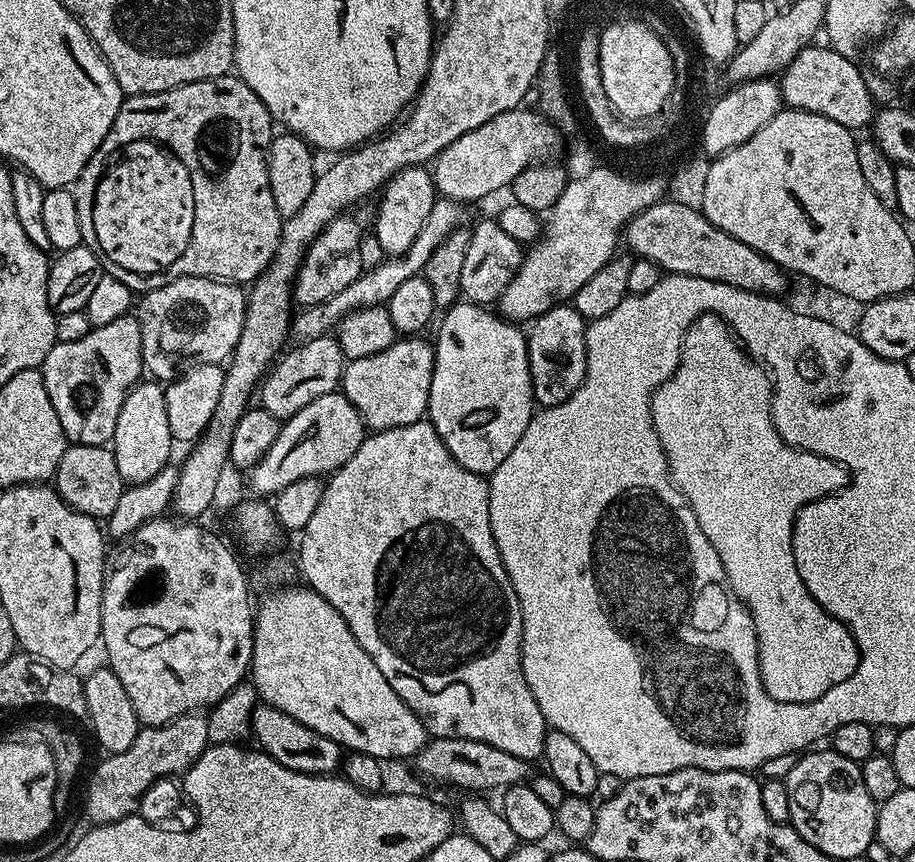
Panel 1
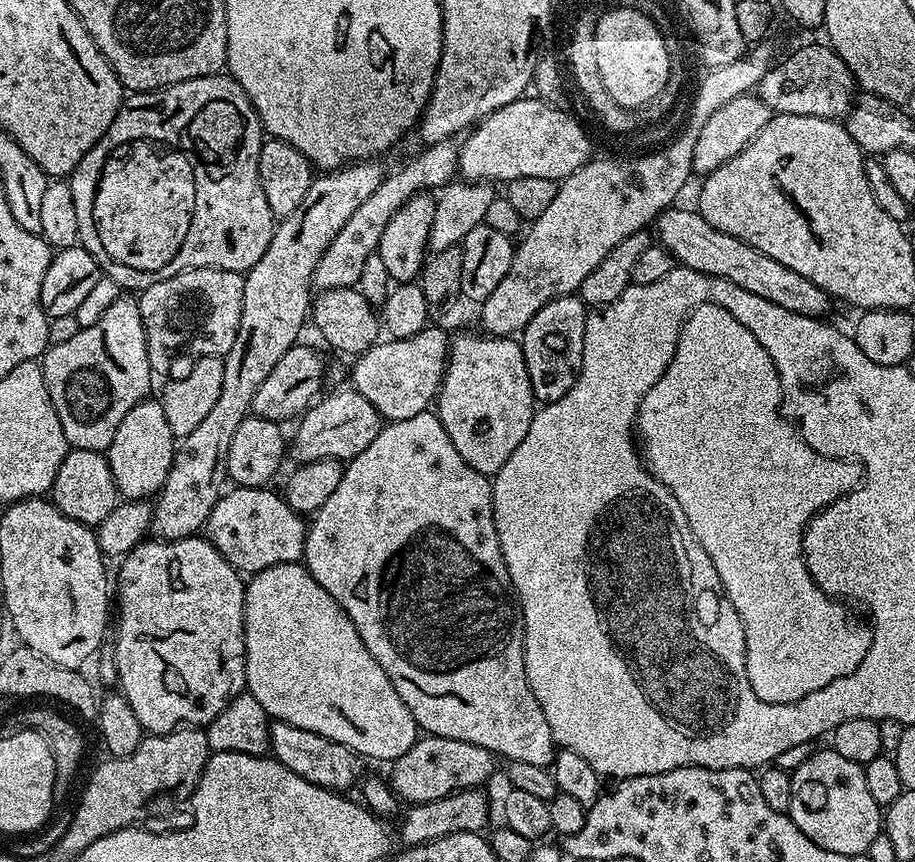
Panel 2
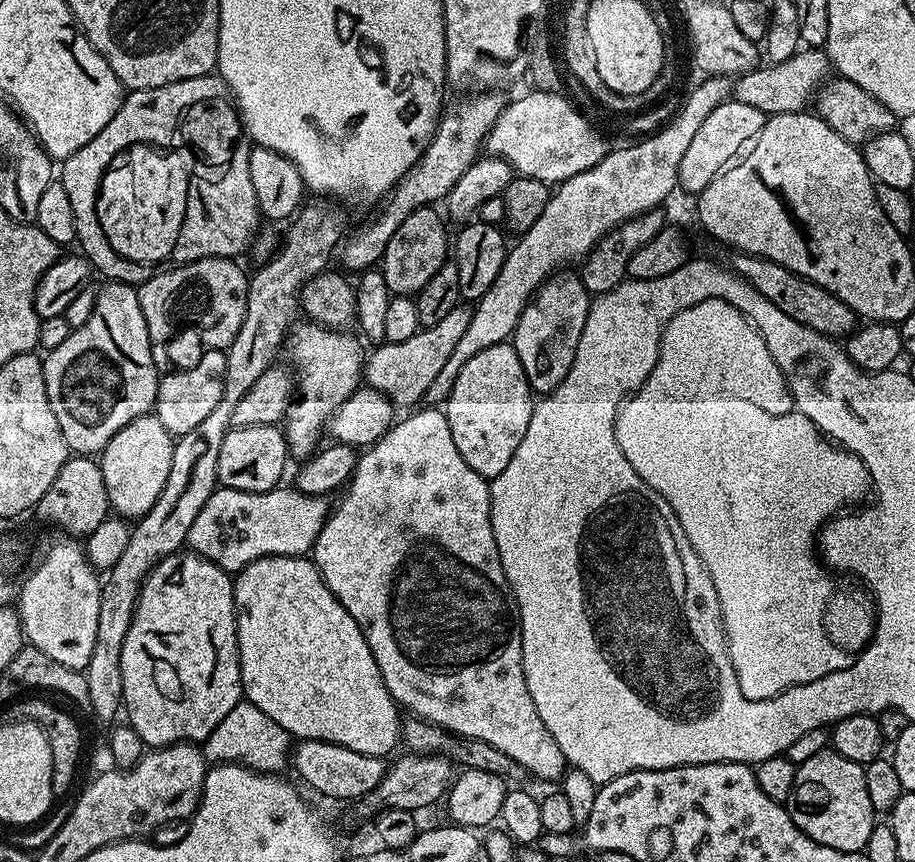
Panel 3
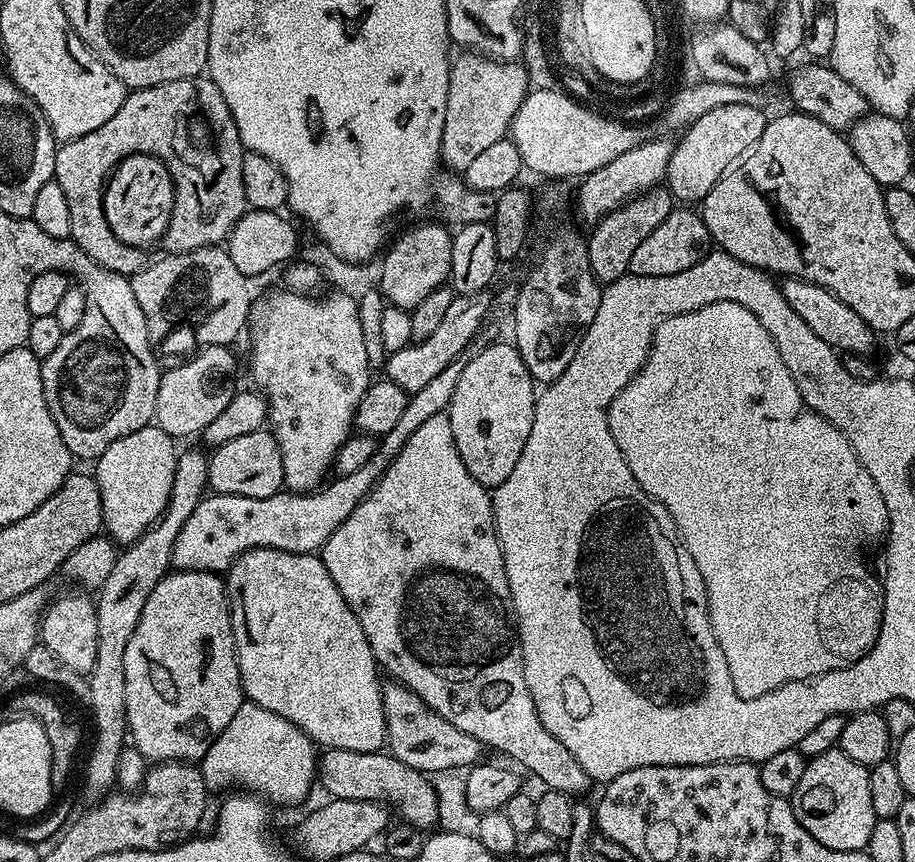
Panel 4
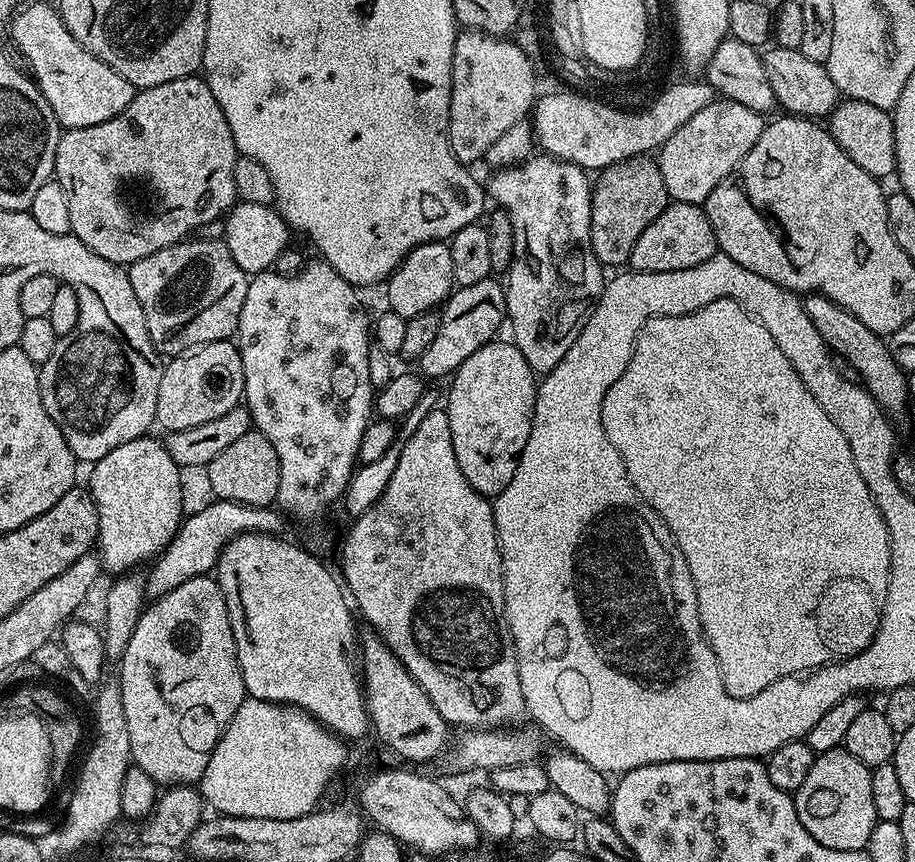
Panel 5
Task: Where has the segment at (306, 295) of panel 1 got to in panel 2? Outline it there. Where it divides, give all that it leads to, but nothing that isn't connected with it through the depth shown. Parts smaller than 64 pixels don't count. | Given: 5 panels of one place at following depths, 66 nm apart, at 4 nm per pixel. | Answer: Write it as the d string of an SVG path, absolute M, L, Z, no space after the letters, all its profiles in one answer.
M455 139L427 145L420 151L422 152L409 164L402 165L397 172L389 171L385 175L378 190L374 190L374 194L370 194L370 198L366 198L366 202L362 202L362 206L358 206L354 214L350 214L350 222L346 222L346 226L338 230L334 242L326 246L312 275L312 283L317 289L357 287L362 266L366 266L366 258L377 255L382 230L386 230L386 225L389 224L390 218L394 218L397 210L420 192L431 193L443 188L445 184L453 183L460 167L460 150Z

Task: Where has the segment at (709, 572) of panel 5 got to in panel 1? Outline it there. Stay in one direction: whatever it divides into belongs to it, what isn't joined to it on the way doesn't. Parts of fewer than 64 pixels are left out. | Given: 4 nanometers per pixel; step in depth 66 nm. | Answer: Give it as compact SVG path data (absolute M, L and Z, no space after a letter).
M705 314L699 316L689 326L688 332L684 335L684 345L680 351L678 366L672 377L653 394L651 405L652 425L658 434L658 442L662 446L664 457L668 460L670 475L673 484L676 485L676 491L683 496L690 506L690 510L694 510L694 518L698 522L702 534L706 534L706 538L710 538L710 546L714 546L714 550L718 550L718 558L722 558L724 567L724 579L727 581L731 595L743 604L752 616L758 642L760 677L766 694L770 694L770 698L774 698L778 702L794 702L795 704L805 704L814 702L814 698L822 698L822 694L826 694L826 690L830 690L830 686L838 686L838 682L846 682L846 678L850 678L850 674L854 674L860 661L860 647L857 646L856 639L852 637L848 627L840 620L835 620L818 602L814 602L810 590L806 590L802 578L798 578L798 566L794 566L794 554L792 553L792 531L796 516L802 510L802 506L839 492L848 484L850 473L847 467L836 460L827 460L824 456L815 456L813 452L804 452L793 444L787 444L780 437L772 421L772 382L769 373L744 351L732 329L719 316Z

